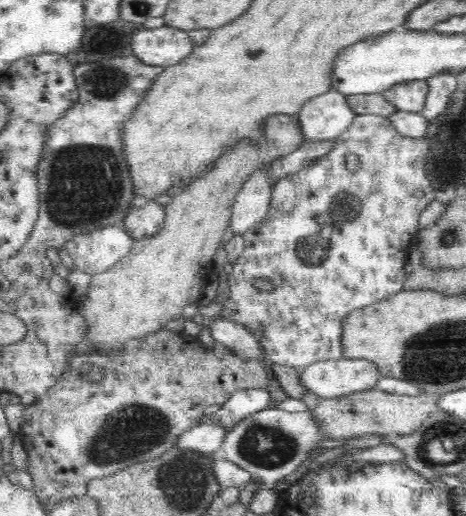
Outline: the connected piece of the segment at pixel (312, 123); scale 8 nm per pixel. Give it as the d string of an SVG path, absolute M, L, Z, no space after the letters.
M331 88L307 101L298 114L298 124L304 141L322 141L337 138L346 131L357 116L344 95Z

